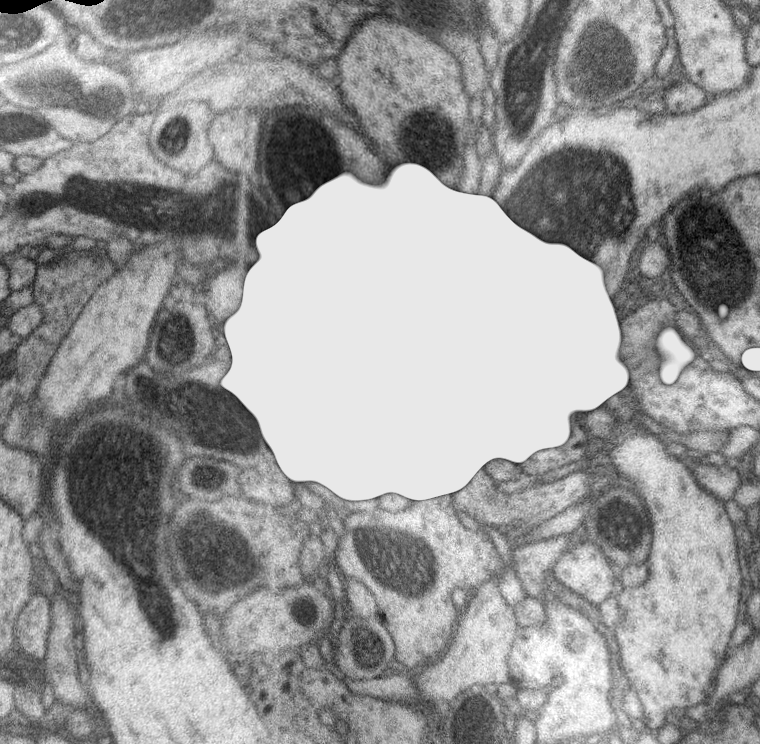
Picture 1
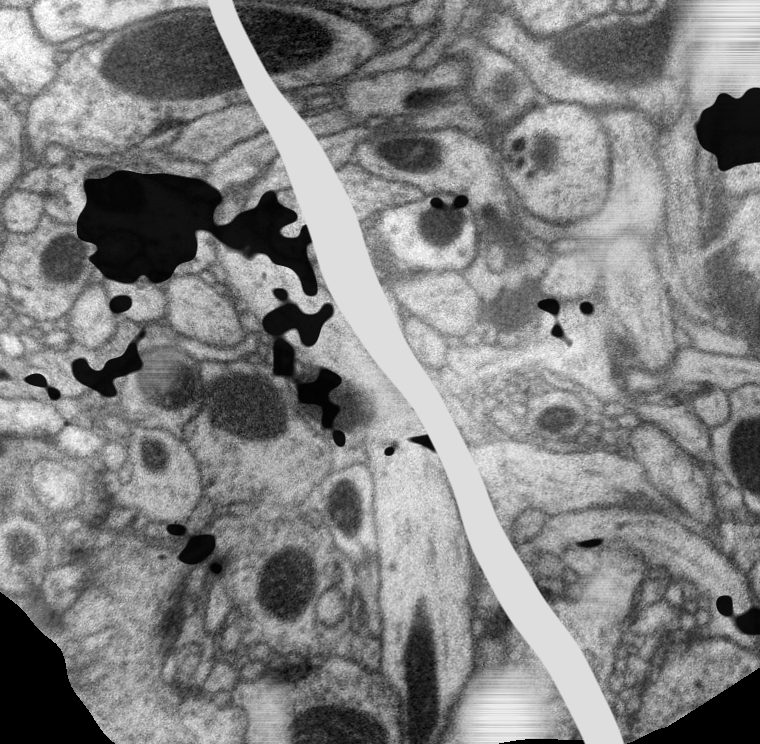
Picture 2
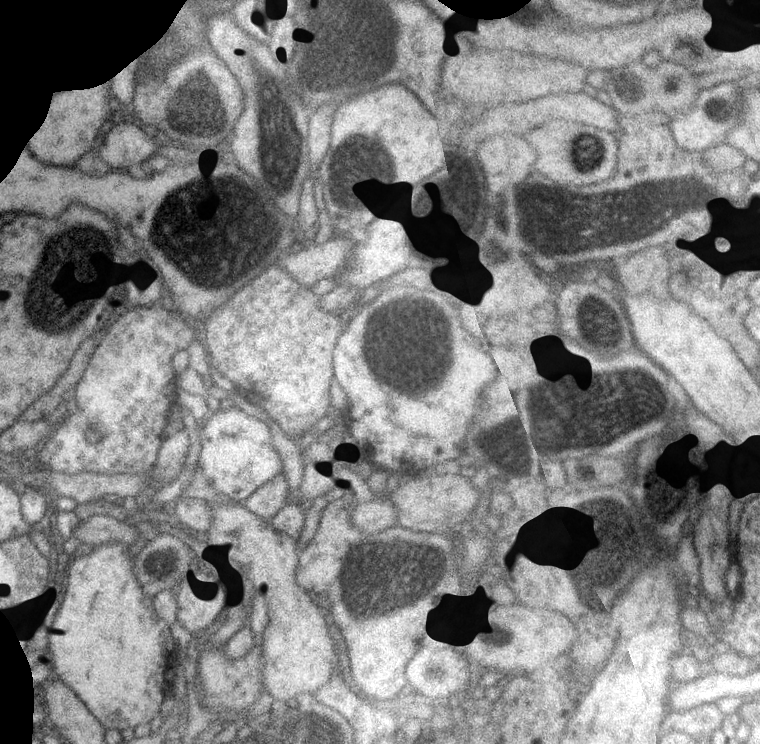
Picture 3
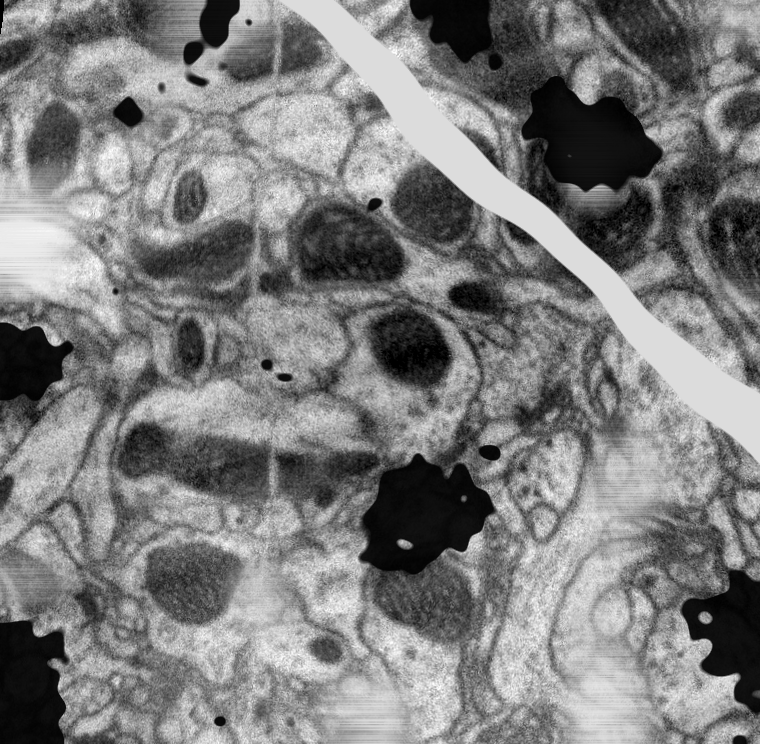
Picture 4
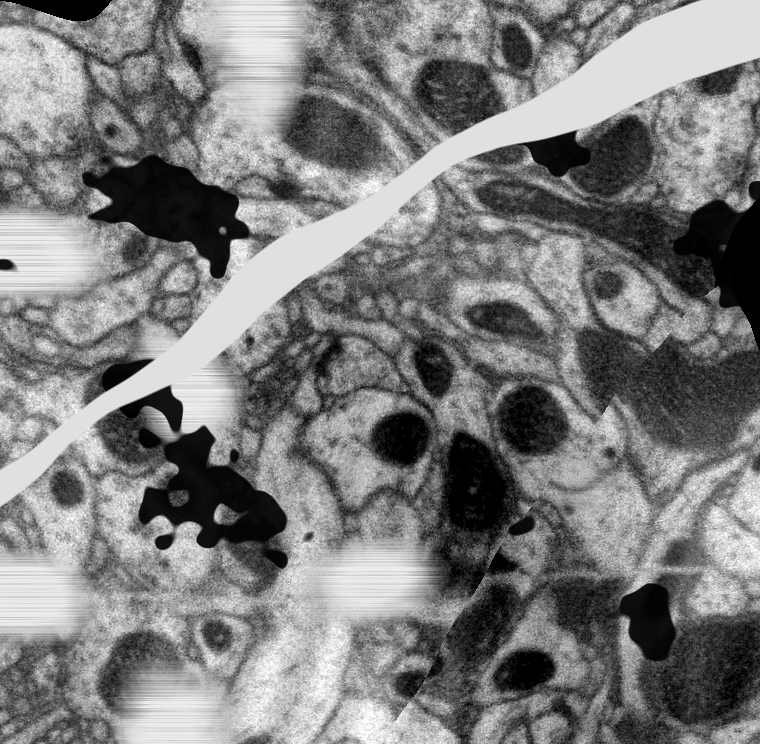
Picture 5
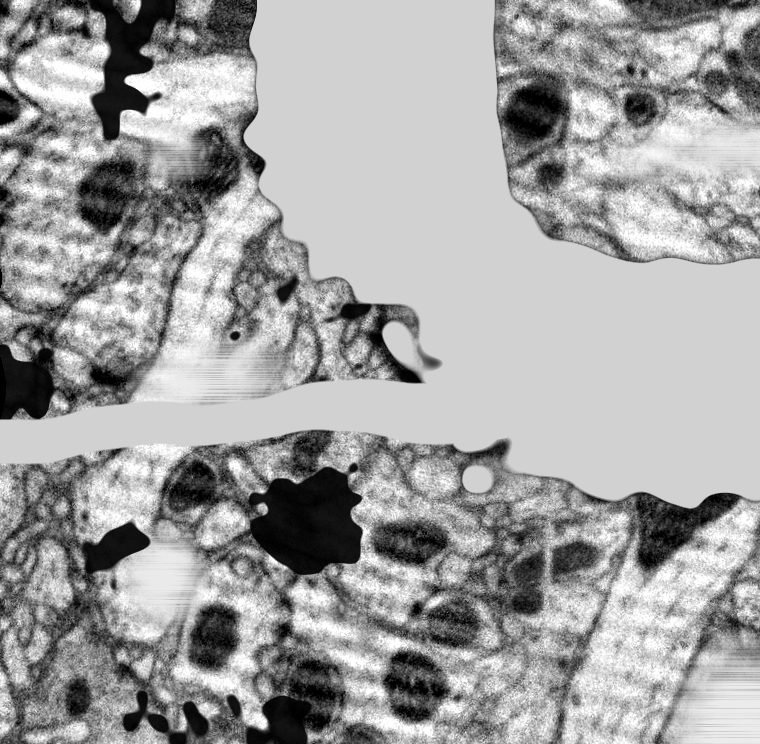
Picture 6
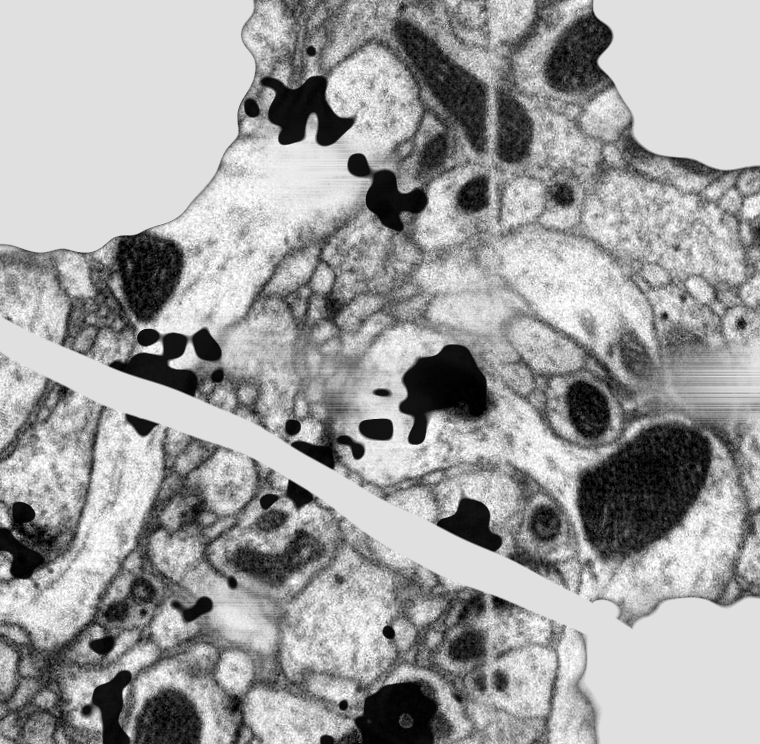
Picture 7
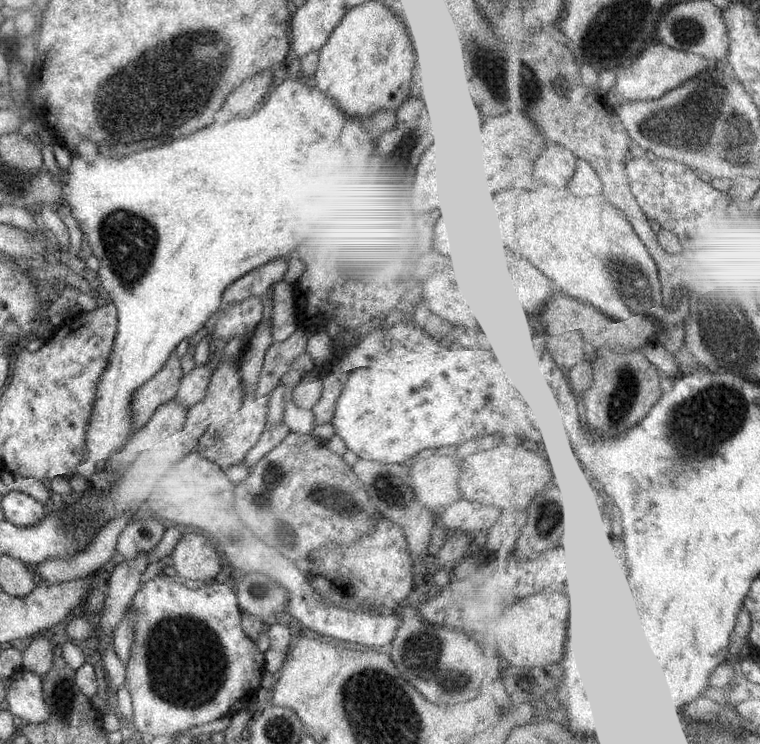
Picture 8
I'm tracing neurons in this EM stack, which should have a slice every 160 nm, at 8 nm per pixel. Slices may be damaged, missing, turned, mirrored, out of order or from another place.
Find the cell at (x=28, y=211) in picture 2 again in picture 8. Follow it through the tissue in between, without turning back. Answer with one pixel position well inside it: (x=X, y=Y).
(x=194, y=558)

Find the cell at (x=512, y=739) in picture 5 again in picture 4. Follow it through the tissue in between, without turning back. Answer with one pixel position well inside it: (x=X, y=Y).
(x=93, y=207)

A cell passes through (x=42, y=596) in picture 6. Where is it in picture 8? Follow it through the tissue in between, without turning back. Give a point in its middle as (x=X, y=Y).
(x=13, y=577)

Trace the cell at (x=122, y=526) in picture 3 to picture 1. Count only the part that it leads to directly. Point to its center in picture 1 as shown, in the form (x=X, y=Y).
(x=722, y=481)

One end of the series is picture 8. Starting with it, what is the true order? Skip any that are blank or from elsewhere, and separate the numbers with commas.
8, 7, 6, 1, 3, 4, 5, 2

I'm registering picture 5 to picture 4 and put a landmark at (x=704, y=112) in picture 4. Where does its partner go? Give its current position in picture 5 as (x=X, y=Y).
(x=605, y=197)

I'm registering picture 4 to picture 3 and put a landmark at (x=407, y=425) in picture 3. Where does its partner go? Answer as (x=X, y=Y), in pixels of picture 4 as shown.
(x=409, y=441)

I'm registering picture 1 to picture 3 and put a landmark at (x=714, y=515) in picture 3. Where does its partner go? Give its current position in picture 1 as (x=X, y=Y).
(x=65, y=540)

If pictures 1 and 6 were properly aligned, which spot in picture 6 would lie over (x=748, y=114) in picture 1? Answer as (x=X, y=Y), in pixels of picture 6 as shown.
(x=96, y=63)

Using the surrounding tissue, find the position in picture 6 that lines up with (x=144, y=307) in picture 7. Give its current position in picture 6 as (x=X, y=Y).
(x=211, y=198)

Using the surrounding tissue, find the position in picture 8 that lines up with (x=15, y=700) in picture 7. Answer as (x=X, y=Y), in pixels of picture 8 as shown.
(x=24, y=634)

